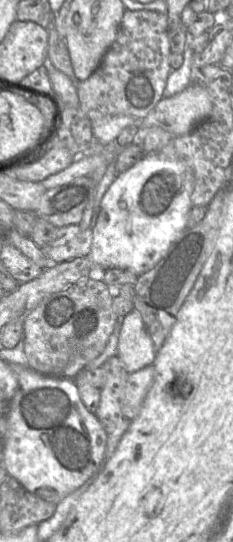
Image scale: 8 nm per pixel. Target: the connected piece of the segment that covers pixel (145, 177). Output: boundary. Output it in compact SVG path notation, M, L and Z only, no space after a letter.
M146 154L129 170L118 174L105 192L92 230L89 257L103 269L127 269L138 276L164 258L187 229L193 176L180 161Z

